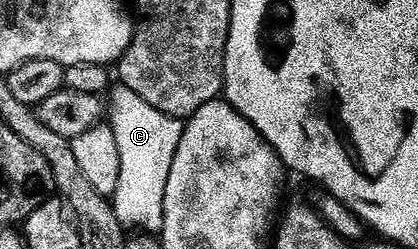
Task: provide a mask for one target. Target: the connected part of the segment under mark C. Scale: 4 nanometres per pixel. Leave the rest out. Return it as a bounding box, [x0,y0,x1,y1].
[109,85,183,232]

